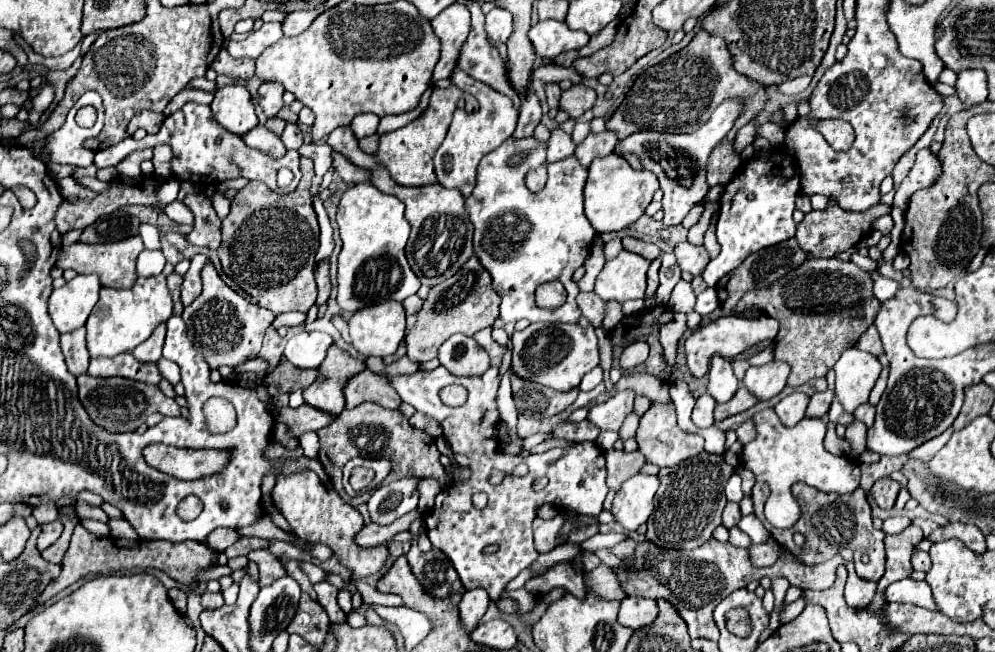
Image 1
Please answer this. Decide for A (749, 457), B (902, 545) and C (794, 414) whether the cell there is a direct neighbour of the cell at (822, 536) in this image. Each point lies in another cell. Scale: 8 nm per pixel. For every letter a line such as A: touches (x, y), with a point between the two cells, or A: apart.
A: touches (764, 510)
B: touches (885, 557)
C: apart

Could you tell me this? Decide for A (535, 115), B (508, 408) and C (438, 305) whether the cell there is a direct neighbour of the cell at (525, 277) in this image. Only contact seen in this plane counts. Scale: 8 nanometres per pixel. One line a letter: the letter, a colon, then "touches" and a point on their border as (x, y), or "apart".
A: touches (521, 138)
B: apart
C: touches (491, 282)

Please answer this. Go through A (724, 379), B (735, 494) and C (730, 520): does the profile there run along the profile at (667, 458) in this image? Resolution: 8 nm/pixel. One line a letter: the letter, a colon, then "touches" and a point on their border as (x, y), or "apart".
A: apart
B: apart
C: apart

